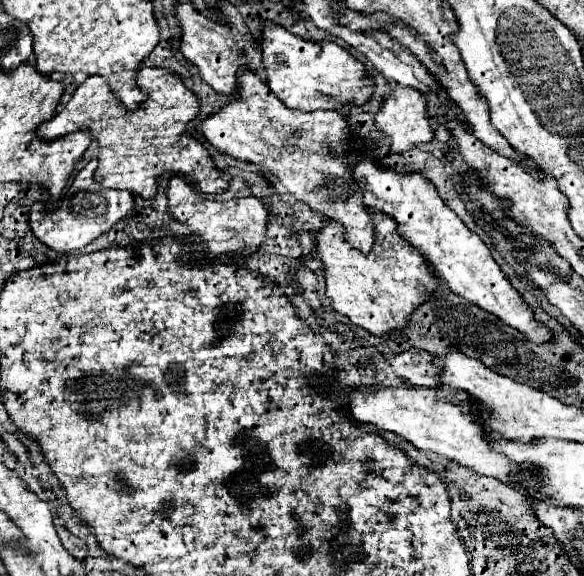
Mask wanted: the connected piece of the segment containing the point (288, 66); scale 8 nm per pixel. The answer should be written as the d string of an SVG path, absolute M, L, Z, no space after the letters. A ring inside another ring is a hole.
M263 21L259 45L267 87L289 109L339 109L347 103L361 105L371 97L371 81L363 75L363 65L333 41L305 41L273 21Z

